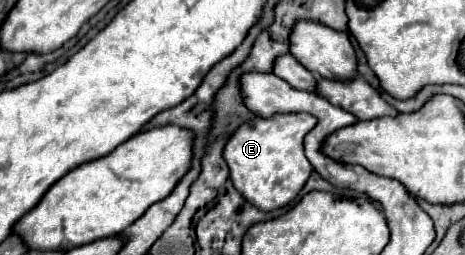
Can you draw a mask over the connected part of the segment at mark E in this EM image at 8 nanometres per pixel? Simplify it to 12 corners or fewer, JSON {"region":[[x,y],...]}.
{"region":[[308,113],[256,117],[224,145],[234,187],[288,205],[312,173]]}

